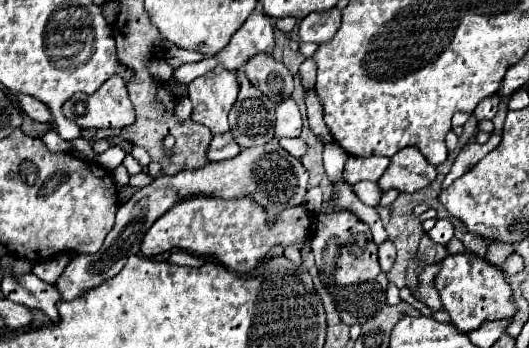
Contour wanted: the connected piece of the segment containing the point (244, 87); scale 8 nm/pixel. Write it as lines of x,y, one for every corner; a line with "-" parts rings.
237,69
237,75
241,91
229,111
231,135
239,147
265,145
275,133
275,103
251,85
243,69

